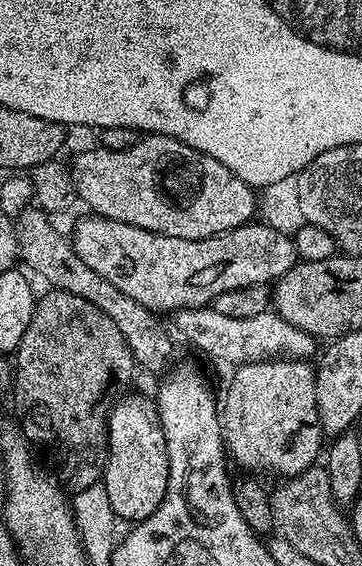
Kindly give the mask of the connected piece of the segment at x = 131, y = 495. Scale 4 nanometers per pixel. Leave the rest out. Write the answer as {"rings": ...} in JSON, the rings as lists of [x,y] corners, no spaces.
{"rings":[[[131,395],[119,397],[107,420],[107,465],[101,482],[116,517],[120,521],[138,522],[153,515],[165,498],[169,458],[156,401]]]}

